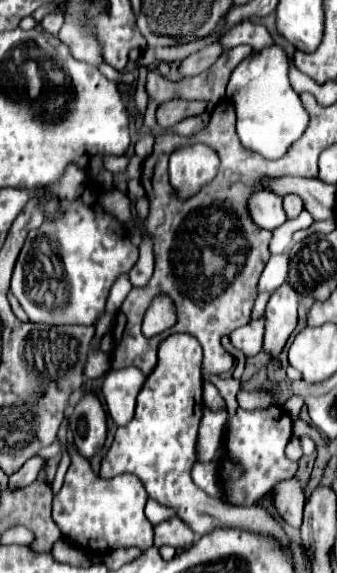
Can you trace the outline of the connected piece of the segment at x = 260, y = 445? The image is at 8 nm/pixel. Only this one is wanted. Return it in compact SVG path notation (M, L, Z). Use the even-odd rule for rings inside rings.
M279 405L251 411L239 407L235 415L229 417L229 425L223 437L223 459L237 463L243 473L227 483L225 487L227 503L253 505L255 501L265 497L277 481L289 479L297 473L297 463L289 461L285 455L285 447L291 435L293 435L293 419Z

